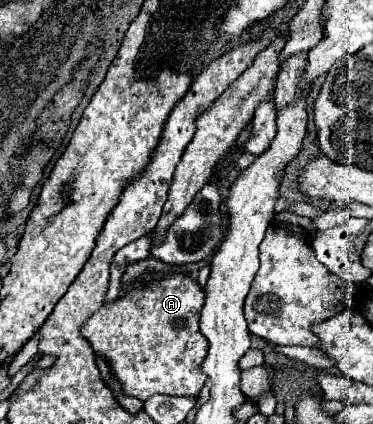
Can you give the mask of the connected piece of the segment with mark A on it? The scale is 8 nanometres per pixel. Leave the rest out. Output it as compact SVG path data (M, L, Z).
M172 274L160 282L138 286L126 292L110 306L102 306L84 326L82 336L90 342L96 356L104 356L120 380L128 396L146 400L152 394L170 394L170 396L198 396L206 382L206 374L200 370L202 360L208 352L208 342L200 332L200 310L204 304L204 290L186 274Z

